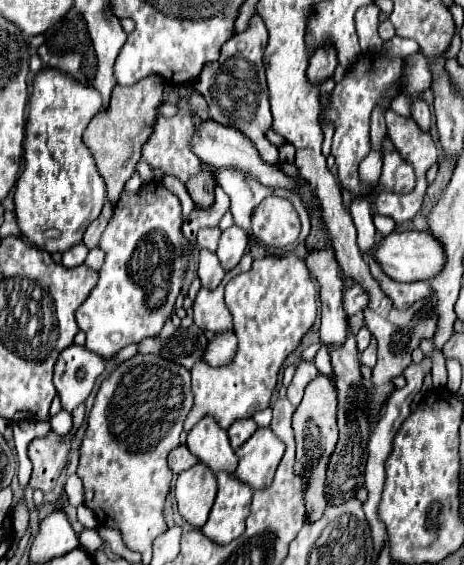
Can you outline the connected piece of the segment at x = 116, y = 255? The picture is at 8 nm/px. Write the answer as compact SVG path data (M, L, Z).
M158 180L144 184L136 194L120 196L114 208L114 216L108 222L98 244L100 250L104 250L106 254L106 260L98 270L100 280L96 288L90 292L90 296L86 298L86 302L82 304L82 308L78 308L76 312L76 322L80 330L86 332L86 344L84 344L86 348L110 360L128 344L138 344L140 340L156 336L162 330L166 320L174 314L174 300L182 288L182 280L184 280L182 276L186 272L186 248L190 244L182 236L180 226L182 226L180 202Z

